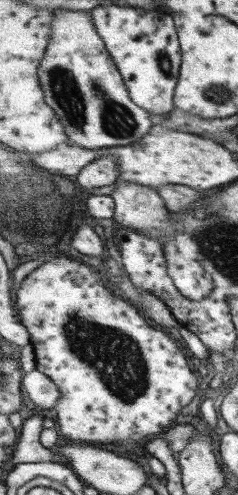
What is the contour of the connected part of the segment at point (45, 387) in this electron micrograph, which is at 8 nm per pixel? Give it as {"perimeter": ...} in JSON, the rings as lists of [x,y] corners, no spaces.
{"perimeter":[[[39,370],[26,373],[22,379],[22,386],[24,392],[28,393],[29,400],[43,410],[54,410],[61,400],[59,386]]]}

